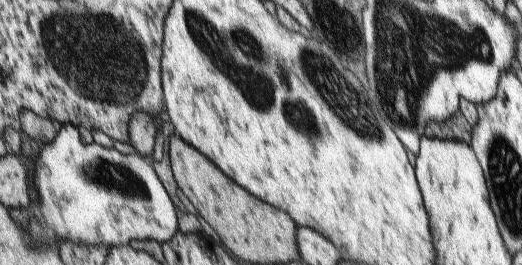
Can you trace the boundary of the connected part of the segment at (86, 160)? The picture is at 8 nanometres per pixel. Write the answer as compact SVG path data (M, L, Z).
M71 123L61 129L55 142L42 146L35 173L41 206L33 208L35 222L29 226L29 230L45 242L59 244L61 240L71 238L79 244L109 246L112 249L115 246L131 246L135 241L156 240L165 244L179 234L179 211L153 167L152 160L143 155L123 154L115 147L105 148L97 142L83 142L79 127Z

